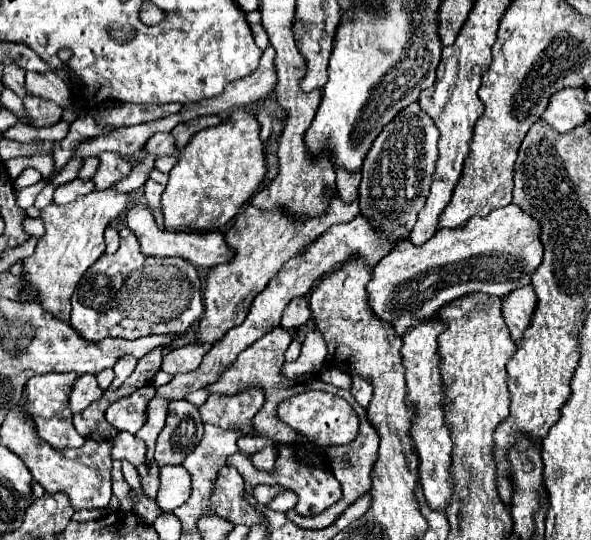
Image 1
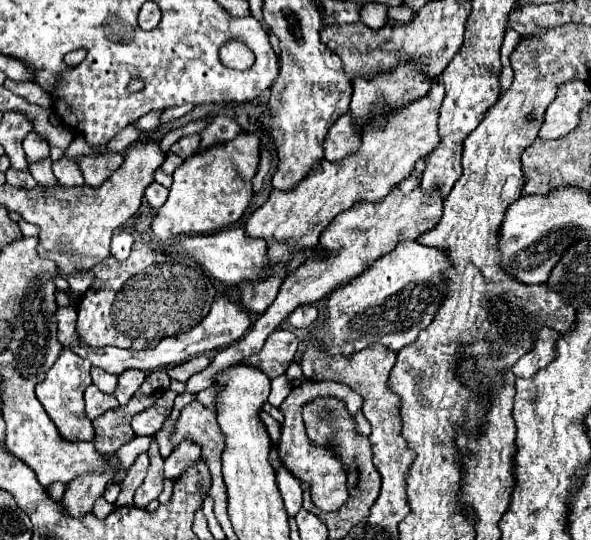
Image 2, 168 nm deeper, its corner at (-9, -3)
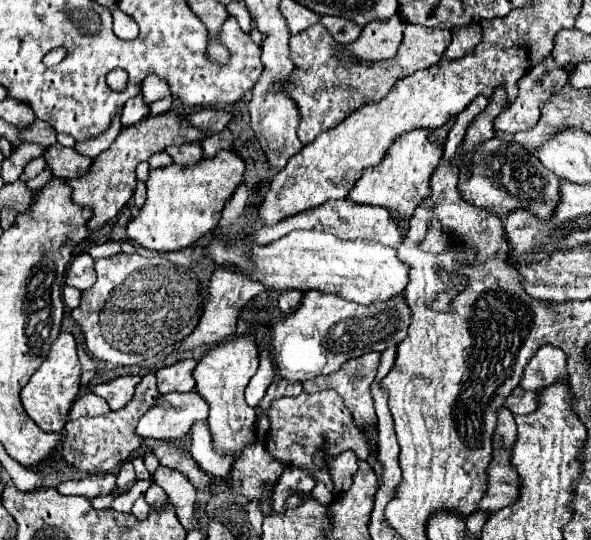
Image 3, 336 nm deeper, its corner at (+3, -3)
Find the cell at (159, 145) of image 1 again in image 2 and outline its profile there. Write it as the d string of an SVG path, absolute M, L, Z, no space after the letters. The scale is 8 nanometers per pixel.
M186 135L180 141L176 141L170 151L182 159L188 159L198 151L198 143L200 143L200 135Z

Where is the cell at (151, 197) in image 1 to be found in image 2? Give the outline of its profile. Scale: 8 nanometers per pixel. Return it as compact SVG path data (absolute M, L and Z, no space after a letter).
M154 181L154 183L146 189L146 199L148 199L148 203L150 203L154 209L160 209L160 207L166 203L166 199L168 199L168 189Z

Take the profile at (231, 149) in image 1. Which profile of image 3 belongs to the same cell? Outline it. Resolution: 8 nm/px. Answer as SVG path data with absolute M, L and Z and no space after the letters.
M220 151L212 159L202 159L198 167L180 167L178 163L172 163L170 167L152 169L146 181L148 199L140 209L138 217L134 217L128 223L128 231L126 231L128 239L152 251L182 251L186 247L192 247L200 237L204 237L218 225L226 201L234 195L238 185L244 181L242 175L244 175L244 161L234 151Z

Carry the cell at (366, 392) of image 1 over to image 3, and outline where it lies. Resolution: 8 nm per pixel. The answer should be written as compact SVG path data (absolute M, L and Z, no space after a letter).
M352 451L340 453L330 461L330 475L334 483L334 499L352 485L352 475L358 471L358 457Z

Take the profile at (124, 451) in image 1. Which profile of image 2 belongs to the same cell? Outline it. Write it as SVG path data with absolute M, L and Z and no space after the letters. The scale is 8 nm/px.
M146 453L138 455L138 457L136 457L136 463L130 467L130 471L126 473L126 476L122 481L122 491L120 491L118 499L116 499L116 507L132 505L134 493L136 493L136 489L140 487L140 483L144 481L148 467L150 467L148 455L146 455Z

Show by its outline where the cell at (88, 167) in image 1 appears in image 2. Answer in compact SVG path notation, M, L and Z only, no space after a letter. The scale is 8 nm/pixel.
M66 157L56 161L52 165L52 171L54 171L56 179L60 181L60 185L66 185L66 187L82 187L84 185L84 177L82 177L80 167Z

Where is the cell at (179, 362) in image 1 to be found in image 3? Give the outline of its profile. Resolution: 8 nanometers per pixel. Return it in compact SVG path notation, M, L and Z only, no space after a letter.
M182 359L174 365L168 365L168 367L162 367L156 371L156 377L158 377L158 391L162 395L166 393L172 393L172 391L178 391L178 393L190 393L196 385L194 377L192 377L192 371L196 367L196 361L194 359Z

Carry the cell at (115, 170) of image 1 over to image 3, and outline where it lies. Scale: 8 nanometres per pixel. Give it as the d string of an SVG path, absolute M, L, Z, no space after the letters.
M62 145L48 147L48 153L44 155L44 159L46 159L46 167L52 171L52 175L64 177L64 179L80 177L92 165L90 157L84 157L75 148Z

